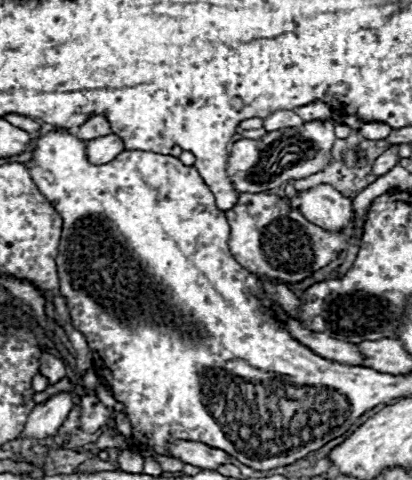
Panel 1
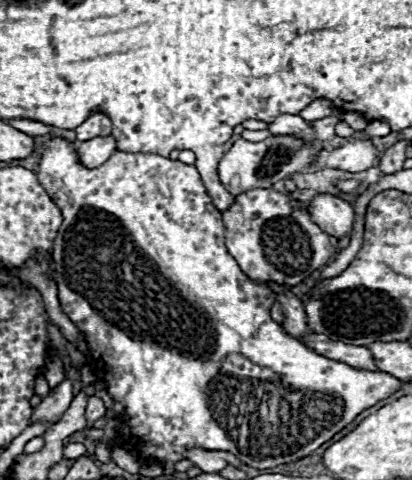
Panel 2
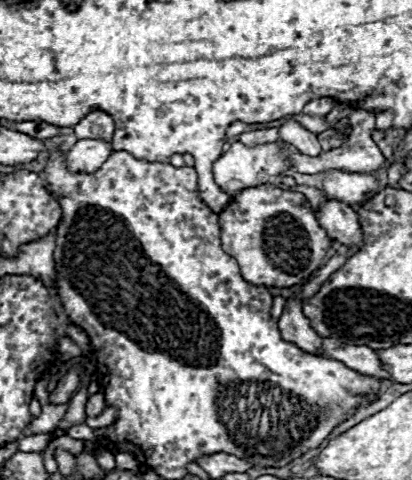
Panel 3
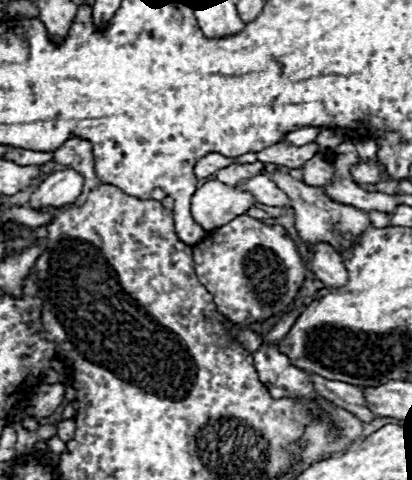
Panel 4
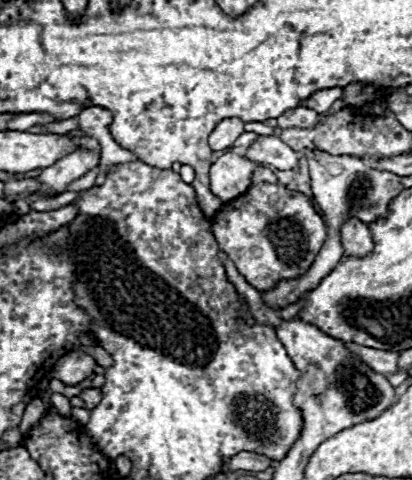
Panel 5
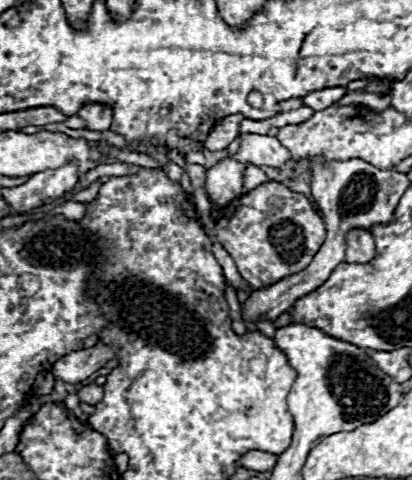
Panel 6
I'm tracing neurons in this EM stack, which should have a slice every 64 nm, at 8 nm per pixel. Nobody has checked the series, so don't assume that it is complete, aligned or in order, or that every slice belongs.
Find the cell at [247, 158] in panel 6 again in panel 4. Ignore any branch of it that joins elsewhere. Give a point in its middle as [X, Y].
[261, 186]

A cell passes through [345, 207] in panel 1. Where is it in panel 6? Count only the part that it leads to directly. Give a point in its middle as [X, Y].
[361, 248]

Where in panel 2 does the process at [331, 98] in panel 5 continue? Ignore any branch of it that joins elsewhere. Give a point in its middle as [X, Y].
[316, 110]

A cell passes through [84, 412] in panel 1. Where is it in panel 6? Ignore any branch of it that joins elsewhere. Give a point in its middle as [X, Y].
[94, 393]

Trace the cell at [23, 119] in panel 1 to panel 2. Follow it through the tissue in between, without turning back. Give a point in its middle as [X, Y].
[32, 128]

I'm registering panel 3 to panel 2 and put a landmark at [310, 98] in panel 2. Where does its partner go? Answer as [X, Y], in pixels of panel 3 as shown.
[310, 98]

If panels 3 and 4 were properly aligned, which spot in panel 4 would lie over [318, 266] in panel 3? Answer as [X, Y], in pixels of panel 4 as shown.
[295, 300]

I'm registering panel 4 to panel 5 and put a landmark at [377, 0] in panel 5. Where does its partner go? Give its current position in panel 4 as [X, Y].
[361, 35]

